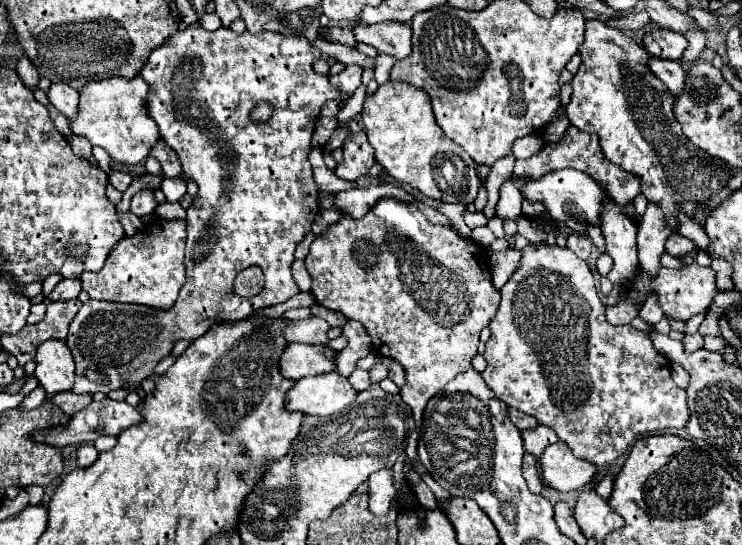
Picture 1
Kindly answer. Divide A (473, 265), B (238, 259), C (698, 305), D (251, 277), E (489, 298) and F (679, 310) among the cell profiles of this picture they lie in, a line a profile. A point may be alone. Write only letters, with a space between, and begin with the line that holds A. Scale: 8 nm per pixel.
A E
B
C F
D

